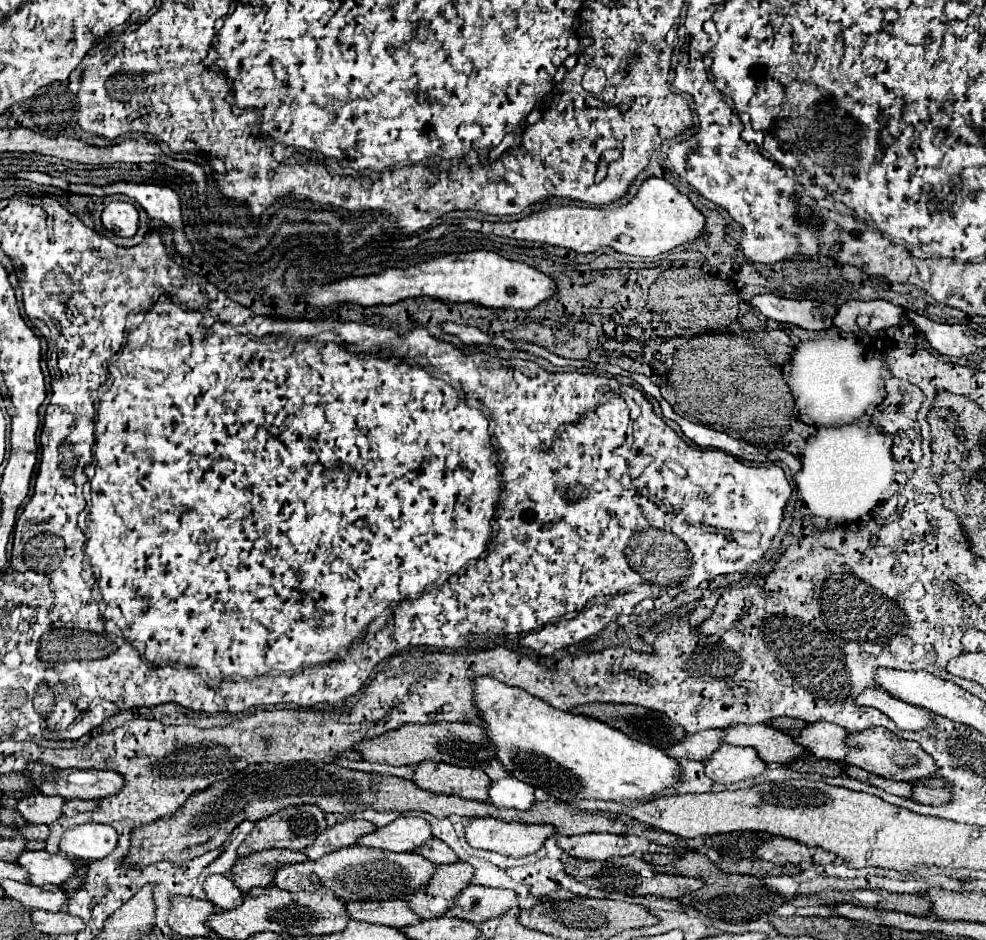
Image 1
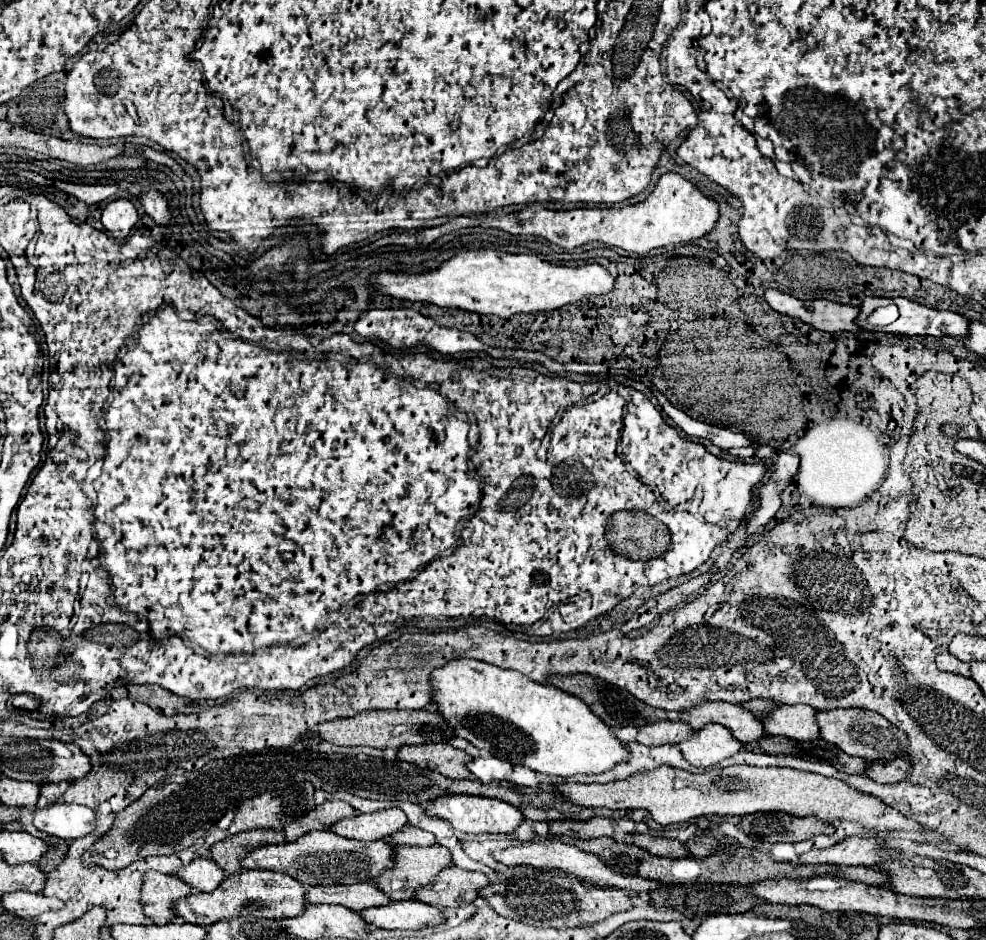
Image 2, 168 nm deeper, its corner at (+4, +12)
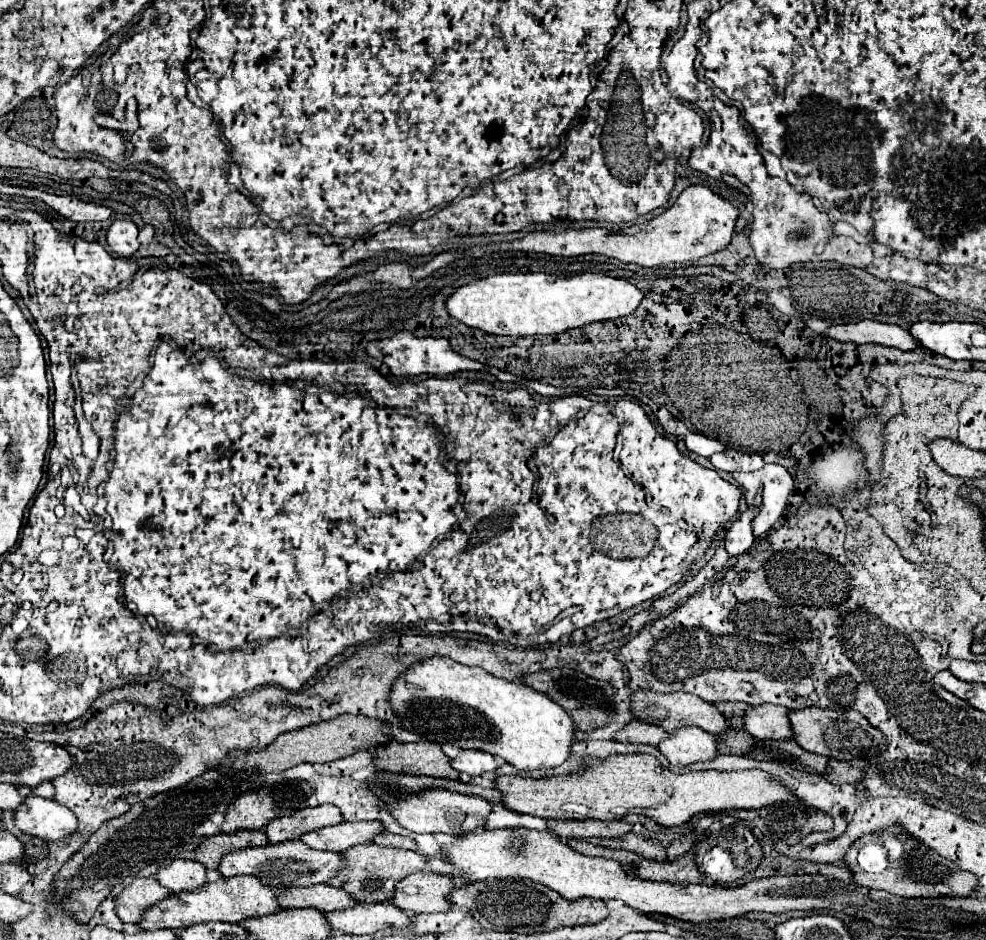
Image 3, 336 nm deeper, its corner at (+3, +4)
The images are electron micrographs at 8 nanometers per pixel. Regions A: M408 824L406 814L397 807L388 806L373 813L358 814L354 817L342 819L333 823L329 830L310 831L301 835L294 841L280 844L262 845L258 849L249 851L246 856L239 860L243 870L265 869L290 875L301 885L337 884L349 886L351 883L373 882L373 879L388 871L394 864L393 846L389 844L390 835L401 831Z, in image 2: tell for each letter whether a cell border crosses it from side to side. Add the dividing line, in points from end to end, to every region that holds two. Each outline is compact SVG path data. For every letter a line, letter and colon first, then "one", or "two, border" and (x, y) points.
A: two, border (329, 830), (348, 839), (368, 841), (381, 838), (387, 841)

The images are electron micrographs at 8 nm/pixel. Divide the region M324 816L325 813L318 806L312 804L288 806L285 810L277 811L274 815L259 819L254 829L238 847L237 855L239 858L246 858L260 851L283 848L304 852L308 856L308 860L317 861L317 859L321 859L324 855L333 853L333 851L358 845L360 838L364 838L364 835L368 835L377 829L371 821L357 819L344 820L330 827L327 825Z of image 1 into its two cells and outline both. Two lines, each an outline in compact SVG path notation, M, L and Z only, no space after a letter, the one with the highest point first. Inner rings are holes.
M312 804L288 806L274 815L259 819L254 829L238 847L237 855L239 858L246 858L257 852L274 848L303 852L314 843L322 831L329 827L324 816L325 813L318 806Z
M344 820L341 823L336 823L333 827L327 827L303 852L308 856L308 860L317 861L333 851L358 845L360 838L364 838L364 835L368 835L376 829L376 825L371 821Z

